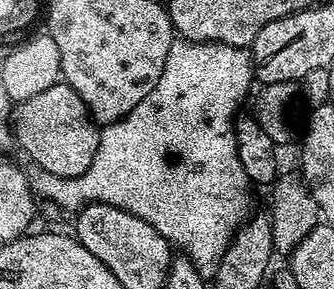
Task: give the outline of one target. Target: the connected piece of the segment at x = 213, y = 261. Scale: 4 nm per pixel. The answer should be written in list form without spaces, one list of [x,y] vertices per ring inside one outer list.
[[[176,38],[169,49],[169,57],[165,57],[161,77],[157,81],[157,85],[153,85],[149,97],[145,97],[145,101],[141,101],[141,105],[137,105],[137,109],[133,109],[115,123],[106,124],[100,130],[97,153],[93,153],[93,161],[89,161],[89,169],[85,169],[85,173],[72,179],[62,179],[53,173],[45,173],[45,169],[32,166],[29,178],[36,192],[42,198],[44,195],[51,203],[60,203],[61,206],[72,207],[72,209],[83,207],[86,203],[104,203],[119,207],[130,215],[141,217],[141,221],[149,221],[149,225],[153,225],[153,229],[157,229],[157,233],[161,233],[161,237],[165,237],[172,248],[179,250],[180,247],[183,250],[180,252],[190,259],[194,267],[198,267],[203,273],[210,272],[221,261],[225,249],[231,244],[231,240],[235,238],[235,234],[247,222],[253,211],[251,208],[253,184],[251,178],[245,173],[245,169],[241,169],[241,161],[237,157],[237,141],[235,140],[235,124],[237,116],[240,114],[240,112],[238,113],[239,106],[242,105],[251,83],[253,84],[253,64],[250,50],[224,43],[195,43],[192,39]]]

